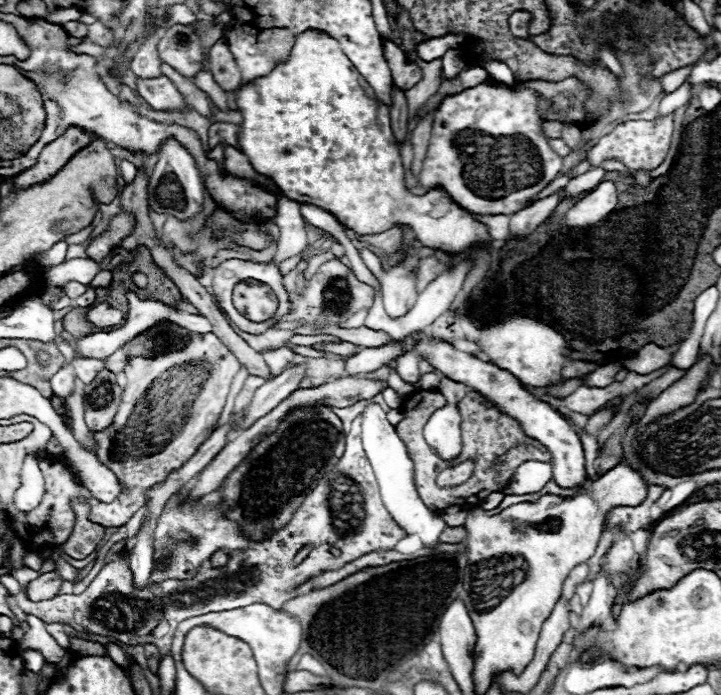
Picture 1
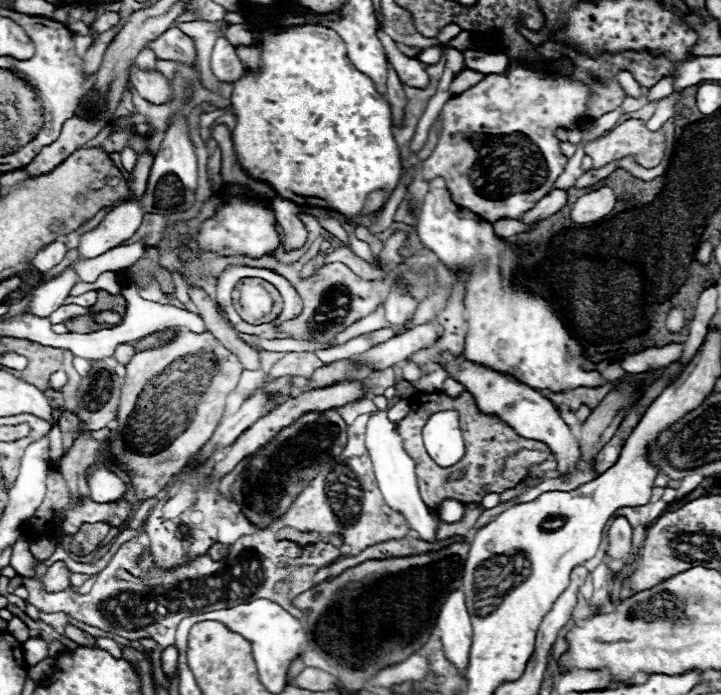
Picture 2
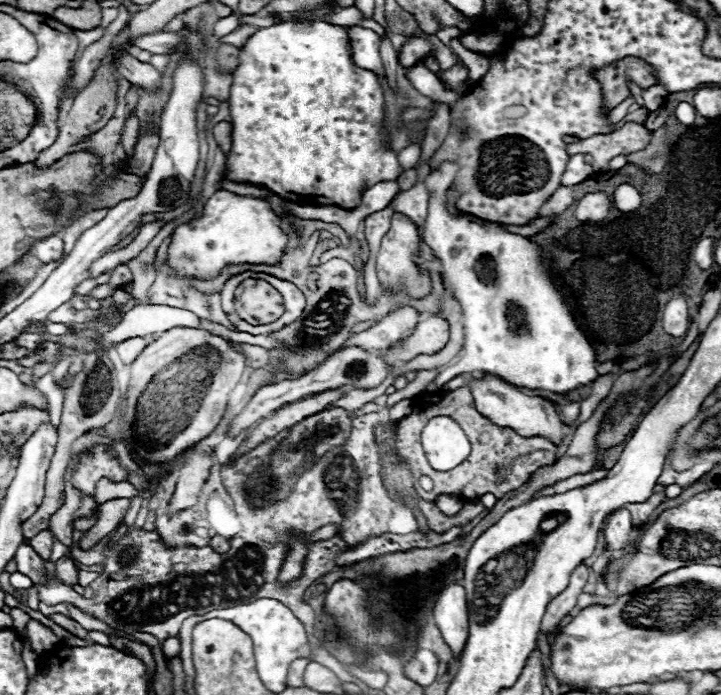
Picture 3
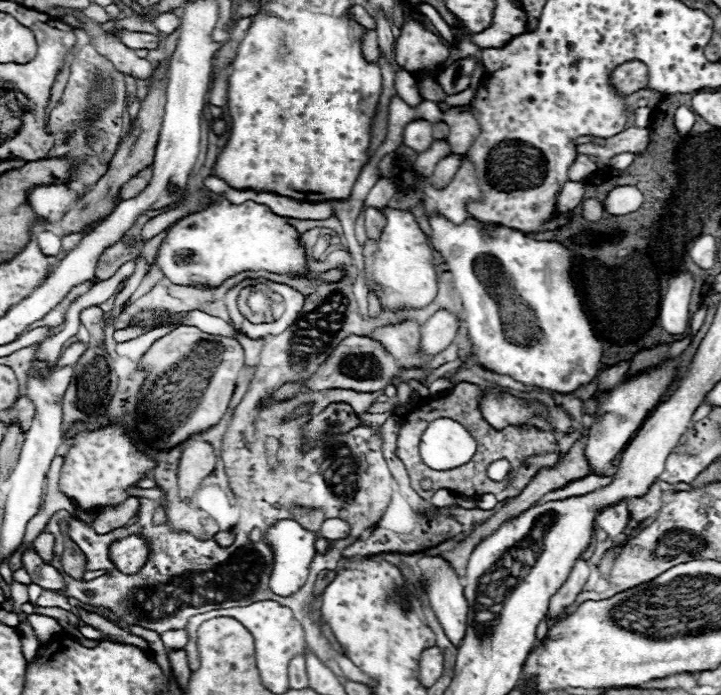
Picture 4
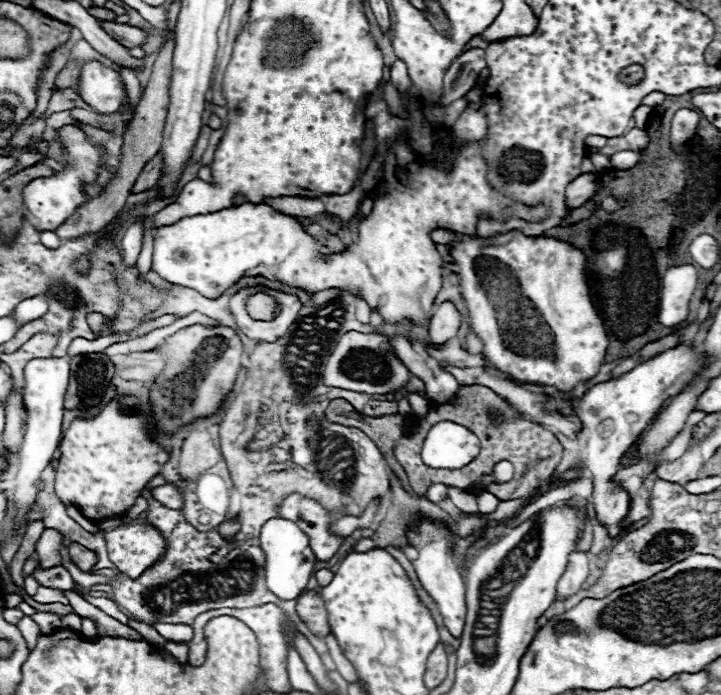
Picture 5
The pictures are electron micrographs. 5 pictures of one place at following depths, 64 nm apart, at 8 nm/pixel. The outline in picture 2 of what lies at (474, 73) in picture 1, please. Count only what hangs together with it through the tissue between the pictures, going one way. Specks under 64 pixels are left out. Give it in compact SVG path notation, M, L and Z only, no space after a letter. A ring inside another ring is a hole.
M465 68L452 81L450 86L450 93L452 95L458 95L468 88L476 85L482 78L484 78L484 76L484 74L480 74L478 72L474 72L473 70Z

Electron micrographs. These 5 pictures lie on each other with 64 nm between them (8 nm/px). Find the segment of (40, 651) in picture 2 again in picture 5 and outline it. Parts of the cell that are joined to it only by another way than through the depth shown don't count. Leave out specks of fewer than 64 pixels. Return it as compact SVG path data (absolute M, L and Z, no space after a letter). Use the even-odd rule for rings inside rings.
M36 612L32 614L32 620L40 626L40 632L56 632L58 628L62 628L60 616L52 612Z

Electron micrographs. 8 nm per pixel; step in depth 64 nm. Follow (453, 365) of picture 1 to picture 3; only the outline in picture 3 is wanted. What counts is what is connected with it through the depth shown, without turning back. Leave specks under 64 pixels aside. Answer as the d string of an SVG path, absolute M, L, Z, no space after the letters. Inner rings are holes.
M484 376L484 378L474 378L470 382L470 390L472 396L476 400L476 410L486 416L490 422L494 422L500 428L512 428L516 430L520 436L544 436L550 438L554 444L560 442L560 438L564 438L564 424L556 412L556 408L530 392L520 392L516 386L506 384L502 380L498 380L496 376Z

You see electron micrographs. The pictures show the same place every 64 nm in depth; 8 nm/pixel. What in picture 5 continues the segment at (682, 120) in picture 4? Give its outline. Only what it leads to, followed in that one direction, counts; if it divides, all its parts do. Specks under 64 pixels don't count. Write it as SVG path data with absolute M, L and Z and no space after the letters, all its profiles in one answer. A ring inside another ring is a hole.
M680 108L674 114L672 128L670 128L670 144L672 144L674 152L678 152L688 140L692 140L696 136L700 118L702 118L702 114L698 110L688 110L688 108Z

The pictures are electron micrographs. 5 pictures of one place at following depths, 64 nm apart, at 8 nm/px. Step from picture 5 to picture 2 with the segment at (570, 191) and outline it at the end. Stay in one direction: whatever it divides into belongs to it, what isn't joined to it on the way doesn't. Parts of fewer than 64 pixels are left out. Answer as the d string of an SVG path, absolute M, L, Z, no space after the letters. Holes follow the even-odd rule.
M556 188L556 190L552 190L548 196L544 196L530 212L526 212L520 222L524 222L524 224L536 224L536 222L552 216L554 212L558 212L558 210L566 204L566 200L568 200L566 190Z

